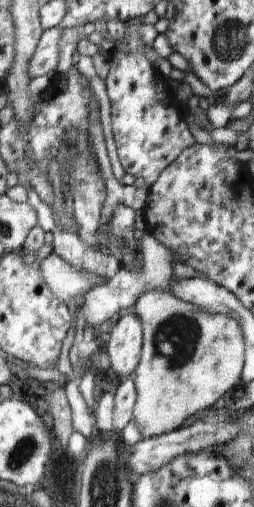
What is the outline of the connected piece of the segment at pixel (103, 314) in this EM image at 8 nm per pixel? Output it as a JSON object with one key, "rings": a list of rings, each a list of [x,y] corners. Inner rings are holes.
{"rings":[[[145,231],[140,238],[139,252],[141,252],[142,268],[137,271],[127,272],[123,268],[119,268],[117,274],[109,280],[93,285],[82,296],[81,307],[83,316],[85,316],[85,324],[89,324],[98,329],[105,320],[109,320],[111,316],[115,316],[117,312],[125,312],[127,308],[134,306],[137,299],[147,291],[153,289],[161,289],[167,293],[173,294],[170,282],[173,276],[173,264],[176,261],[181,262],[180,258],[174,252],[171,252],[164,244],[161,244],[150,232]]]}

